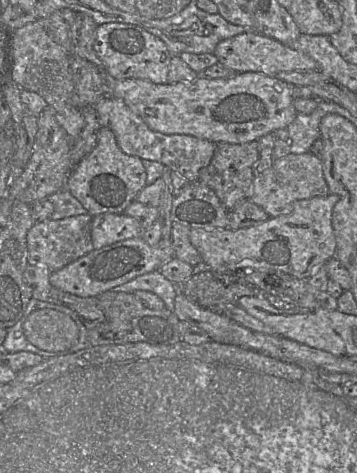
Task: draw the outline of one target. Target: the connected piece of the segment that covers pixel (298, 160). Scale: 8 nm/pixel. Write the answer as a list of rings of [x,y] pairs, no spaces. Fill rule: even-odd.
[[[310,152],[289,153],[284,158],[274,160],[271,168],[255,175],[249,200],[260,206],[270,218],[273,218],[290,213],[293,204],[298,200],[325,197],[329,194],[322,161]]]

